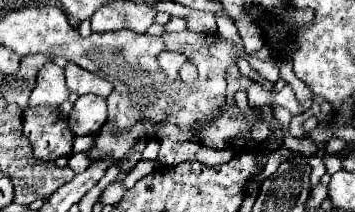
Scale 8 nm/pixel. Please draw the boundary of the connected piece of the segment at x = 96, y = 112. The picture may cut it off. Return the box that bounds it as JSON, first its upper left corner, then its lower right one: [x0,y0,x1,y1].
[69,94,107,136]

